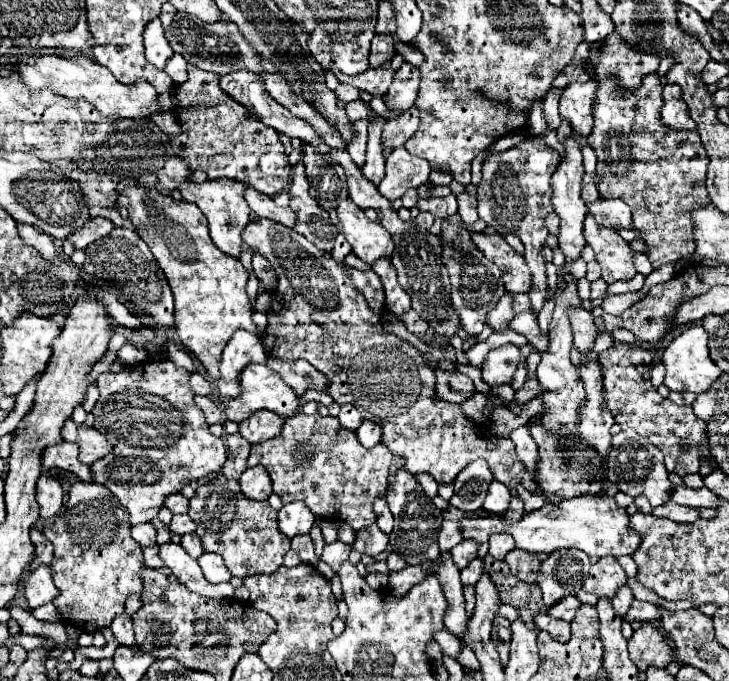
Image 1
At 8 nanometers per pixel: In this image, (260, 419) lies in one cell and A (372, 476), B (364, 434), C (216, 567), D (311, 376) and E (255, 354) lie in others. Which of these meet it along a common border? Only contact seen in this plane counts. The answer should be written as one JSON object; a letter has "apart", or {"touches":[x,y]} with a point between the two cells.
{"A":{"touches":[271,438]},"B":"apart","C":"apart","D":"apart","E":"apart"}

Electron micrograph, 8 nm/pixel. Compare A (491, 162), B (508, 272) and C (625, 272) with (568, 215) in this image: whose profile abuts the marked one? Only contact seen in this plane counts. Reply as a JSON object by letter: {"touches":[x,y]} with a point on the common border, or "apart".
{"A":{"touches":[551,184]},"B":"apart","C":{"touches":[582,228]}}

